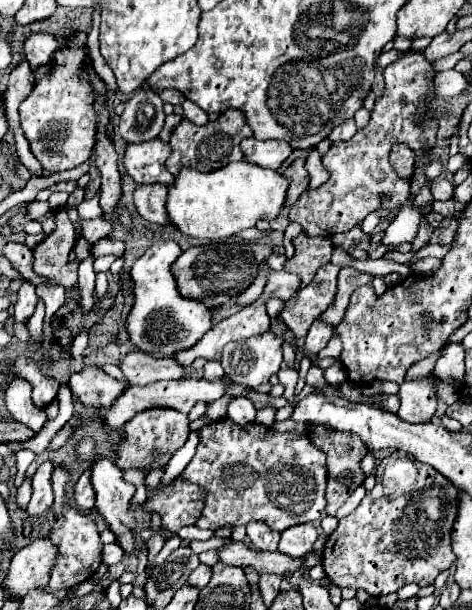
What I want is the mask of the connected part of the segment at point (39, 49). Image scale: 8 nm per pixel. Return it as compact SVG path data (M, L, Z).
M32 34L26 40L26 60L32 70L38 70L40 66L46 66L52 58L52 54L58 50L58 40L52 34Z

